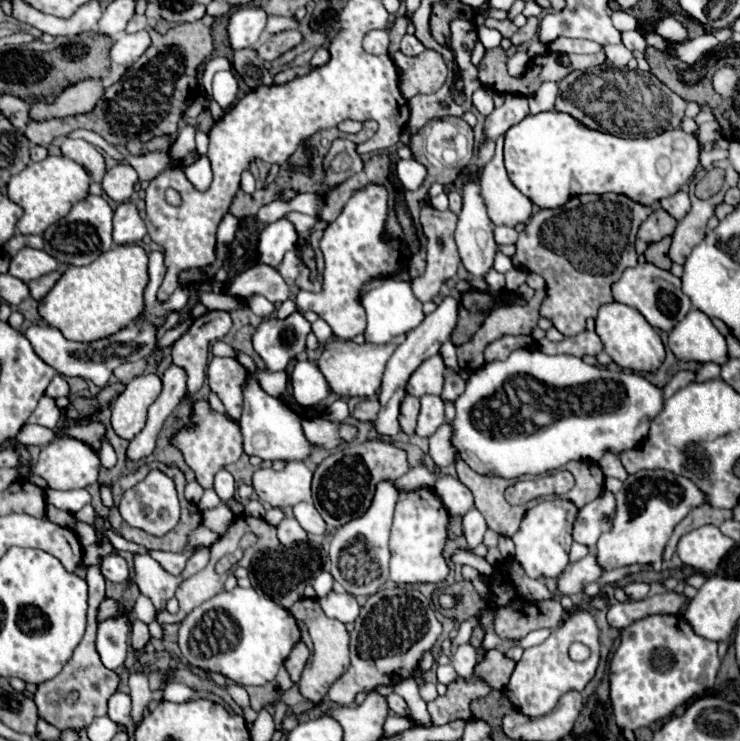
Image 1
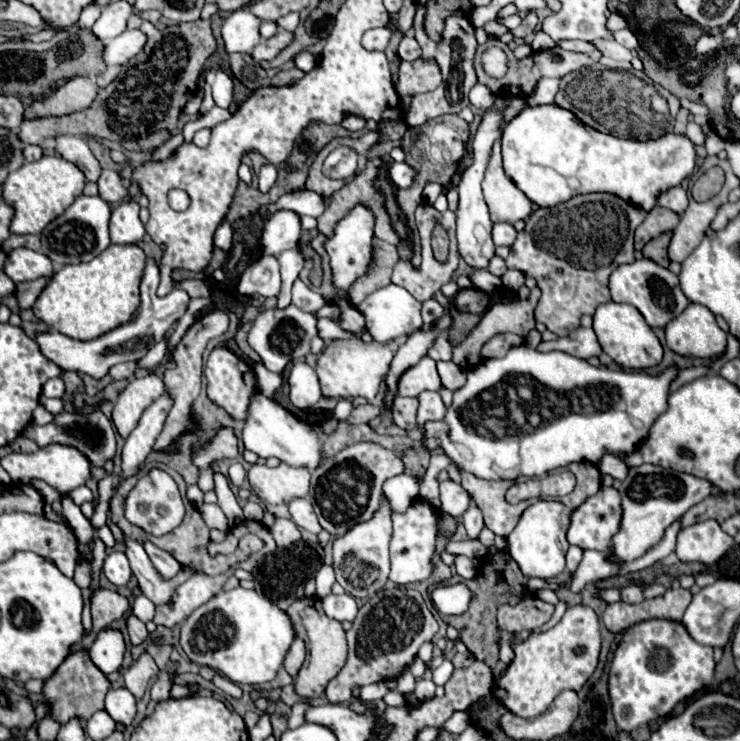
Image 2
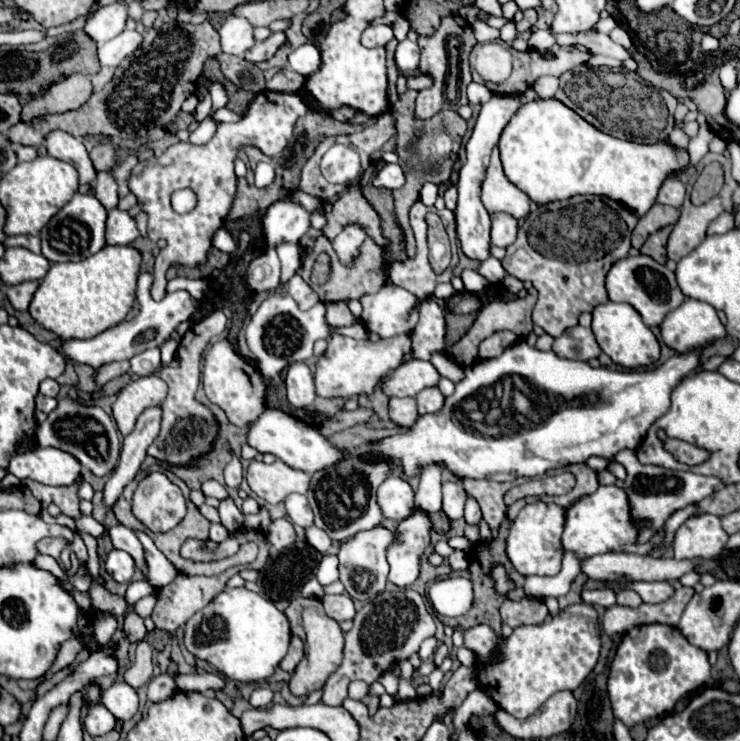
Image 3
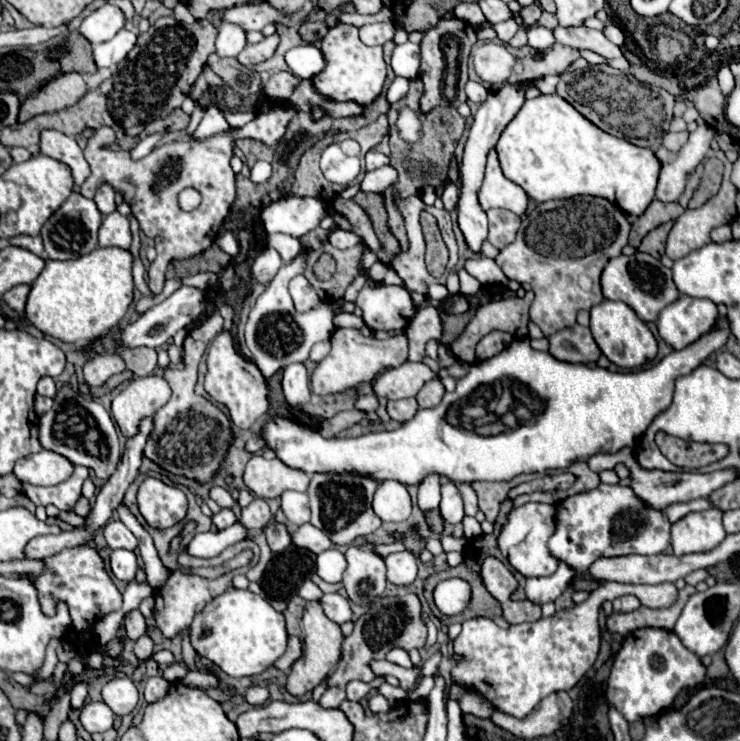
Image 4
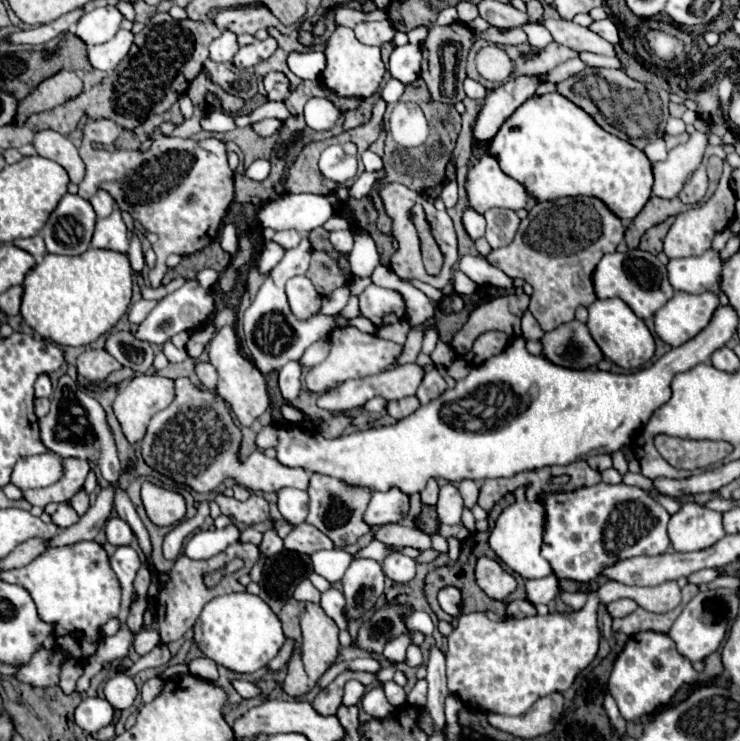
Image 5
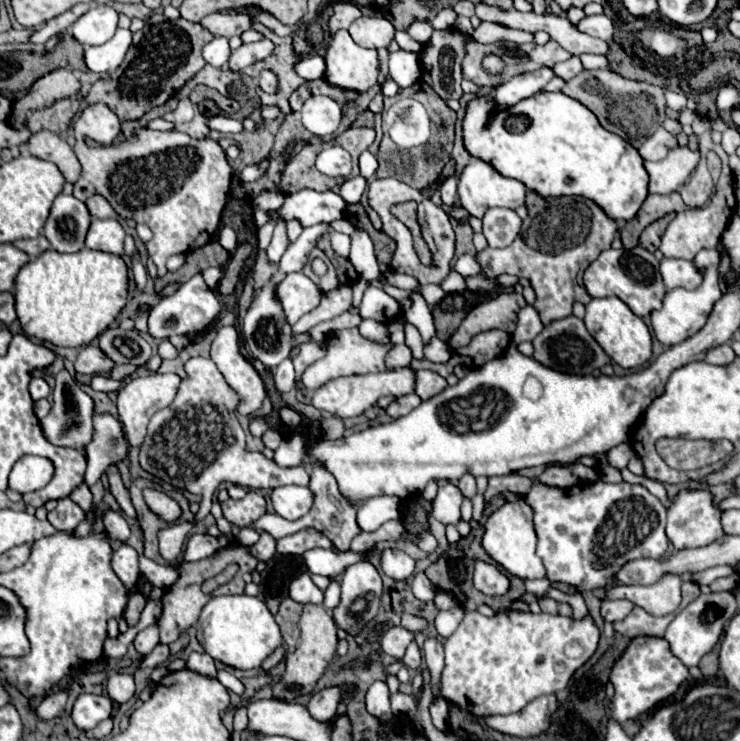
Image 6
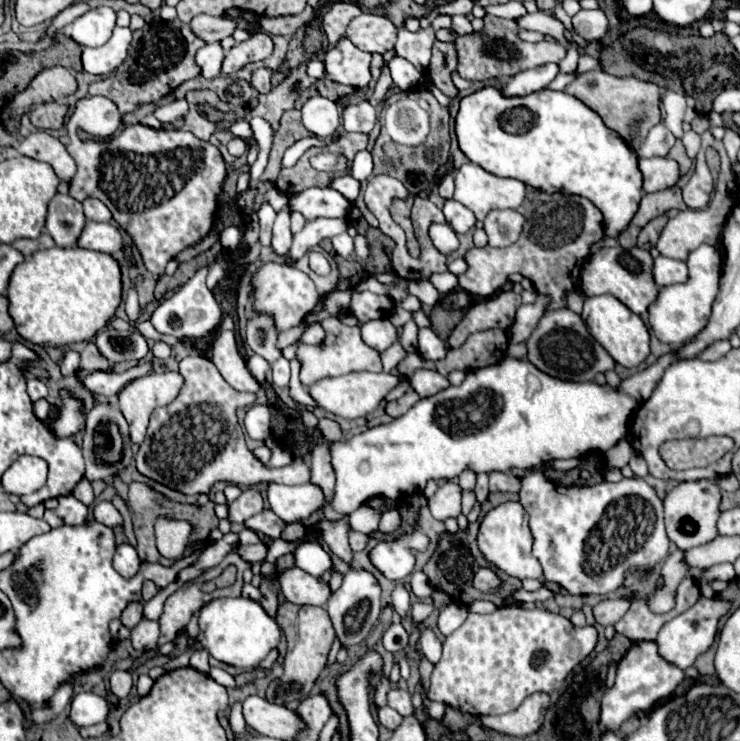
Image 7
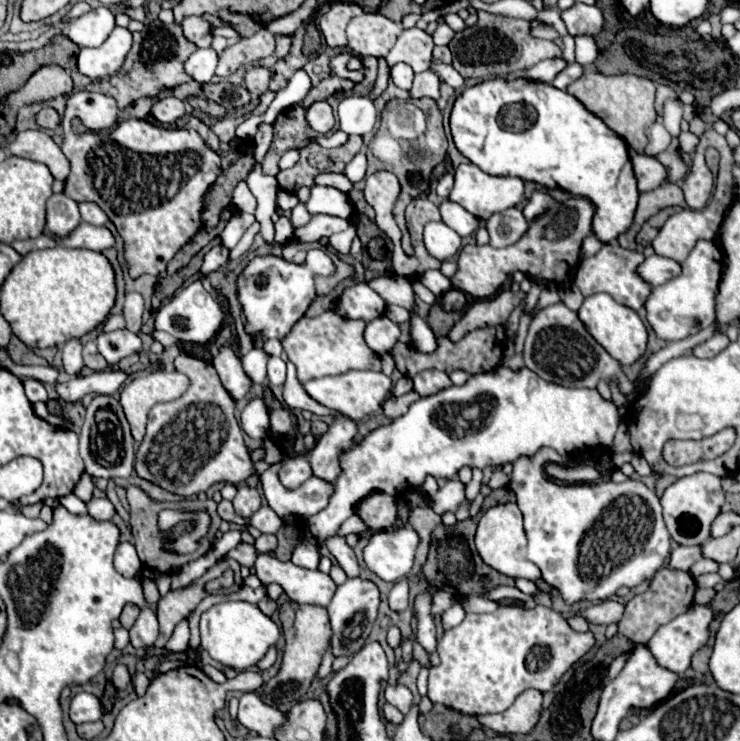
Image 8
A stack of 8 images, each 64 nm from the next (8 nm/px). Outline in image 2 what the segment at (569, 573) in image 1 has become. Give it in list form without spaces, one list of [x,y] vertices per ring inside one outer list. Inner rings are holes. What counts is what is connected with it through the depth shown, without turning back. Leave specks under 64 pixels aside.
[[[586,550],[582,562],[578,564],[576,572],[570,574],[568,590],[570,592],[580,592],[586,584],[594,584],[598,580],[610,578],[618,572],[618,564],[610,562],[610,554],[598,552],[598,550]]]

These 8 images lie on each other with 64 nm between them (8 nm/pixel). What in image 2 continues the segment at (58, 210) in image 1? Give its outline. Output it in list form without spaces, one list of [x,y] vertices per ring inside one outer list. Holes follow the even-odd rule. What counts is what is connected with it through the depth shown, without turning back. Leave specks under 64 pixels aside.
[[[42,156],[36,162],[26,162],[16,172],[10,172],[4,182],[2,198],[16,210],[10,230],[14,234],[40,234],[64,208],[68,208],[68,204],[72,204],[72,200],[76,200],[76,196],[82,196],[84,184],[86,180],[80,168],[60,156]]]

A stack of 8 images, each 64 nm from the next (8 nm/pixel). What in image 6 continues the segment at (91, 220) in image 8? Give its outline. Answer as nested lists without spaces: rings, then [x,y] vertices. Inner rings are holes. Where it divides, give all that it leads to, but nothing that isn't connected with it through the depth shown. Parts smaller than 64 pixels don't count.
[[[92,196],[86,200],[86,206],[94,218],[114,218],[116,210],[104,200],[104,196]]]

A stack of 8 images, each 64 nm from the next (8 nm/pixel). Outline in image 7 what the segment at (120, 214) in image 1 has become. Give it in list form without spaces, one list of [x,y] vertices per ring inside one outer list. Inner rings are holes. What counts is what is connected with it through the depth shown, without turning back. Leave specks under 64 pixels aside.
[[[90,220],[78,238],[80,248],[114,254],[122,250],[122,232],[114,224],[96,224]]]

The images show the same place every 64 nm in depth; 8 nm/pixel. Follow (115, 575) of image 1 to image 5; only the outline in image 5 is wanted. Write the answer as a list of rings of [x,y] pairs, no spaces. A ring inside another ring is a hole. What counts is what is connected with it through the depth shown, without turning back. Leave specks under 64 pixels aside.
[[[120,546],[120,548],[116,548],[114,556],[110,558],[110,566],[112,566],[122,588],[121,609],[118,619],[121,625],[124,625],[129,614],[131,597],[134,591],[133,582],[138,568],[140,568],[140,558],[138,558],[134,548]]]

